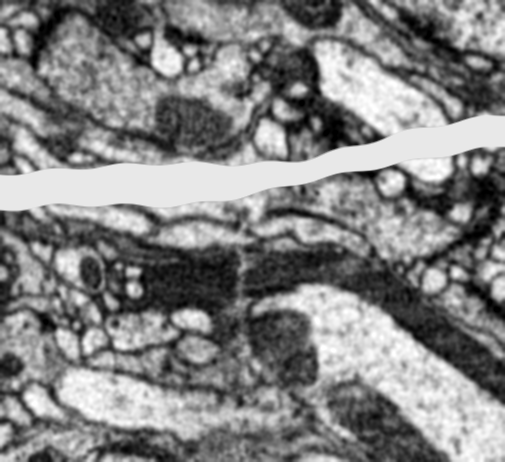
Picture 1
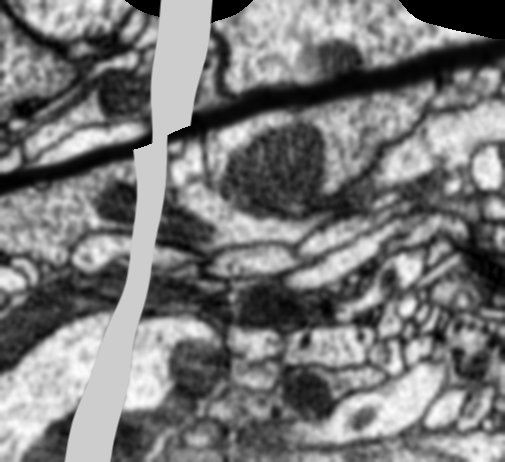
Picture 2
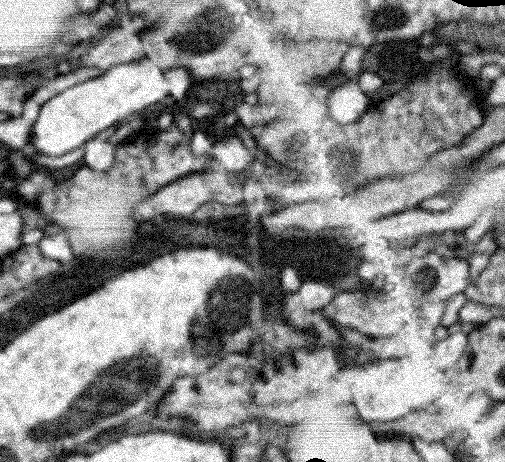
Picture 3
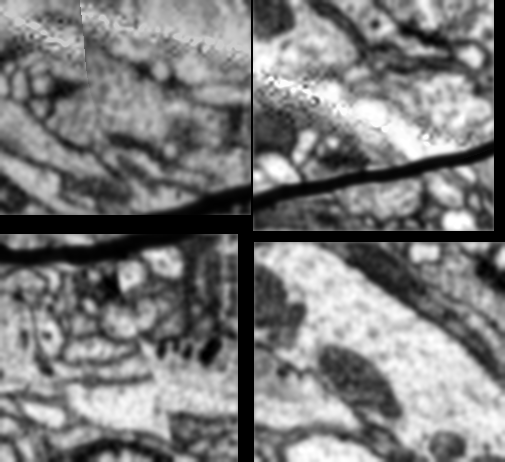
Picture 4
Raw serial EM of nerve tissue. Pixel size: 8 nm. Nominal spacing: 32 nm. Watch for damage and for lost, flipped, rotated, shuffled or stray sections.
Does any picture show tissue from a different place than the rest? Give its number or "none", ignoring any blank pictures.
none

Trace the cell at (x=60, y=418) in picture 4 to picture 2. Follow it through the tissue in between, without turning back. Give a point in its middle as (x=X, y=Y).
(x=443, y=413)

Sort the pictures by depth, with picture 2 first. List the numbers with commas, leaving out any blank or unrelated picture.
2, 1, 3, 4

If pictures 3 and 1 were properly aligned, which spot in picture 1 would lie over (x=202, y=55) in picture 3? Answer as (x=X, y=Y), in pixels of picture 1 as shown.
(x=307, y=26)

